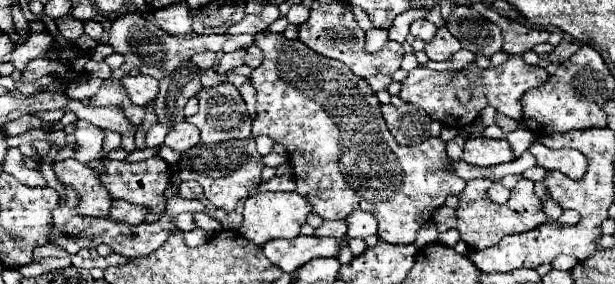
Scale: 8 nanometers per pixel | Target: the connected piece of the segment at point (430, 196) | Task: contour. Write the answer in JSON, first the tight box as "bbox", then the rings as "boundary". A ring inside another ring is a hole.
{"bbox":[250,31,466,243],"boundary":[[[262,31],[256,35],[256,45],[264,51],[264,61],[258,69],[254,69],[254,73],[250,75],[250,81],[252,85],[256,87],[258,91],[258,103],[256,103],[256,109],[258,109],[258,117],[256,121],[252,123],[252,135],[258,137],[258,135],[268,135],[270,139],[274,139],[276,143],[282,143],[286,147],[286,153],[290,157],[290,165],[294,167],[294,177],[296,177],[296,191],[300,195],[304,195],[308,199],[308,203],[312,205],[312,213],[320,215],[322,219],[344,219],[348,213],[356,211],[356,209],[364,209],[364,211],[370,211],[376,219],[378,219],[378,235],[388,241],[388,243],[414,243],[416,241],[416,233],[418,229],[432,219],[432,213],[434,209],[442,207],[446,197],[448,195],[460,195],[466,187],[466,181],[460,179],[458,175],[454,175],[452,171],[448,171],[446,163],[444,163],[444,157],[446,157],[446,143],[440,137],[429,137],[422,143],[414,145],[414,147],[404,147],[404,145],[398,145],[398,141],[392,137],[392,133],[388,131],[382,115],[380,115],[380,103],[374,95],[374,91],[368,87],[368,83],[360,77],[356,77],[348,67],[344,67],[344,63],[340,61],[332,61],[328,57],[322,57],[322,55],[316,55],[312,49],[308,49],[304,43],[300,43],[298,39],[294,41],[288,41],[284,35],[280,33],[270,33],[270,31]]]}

